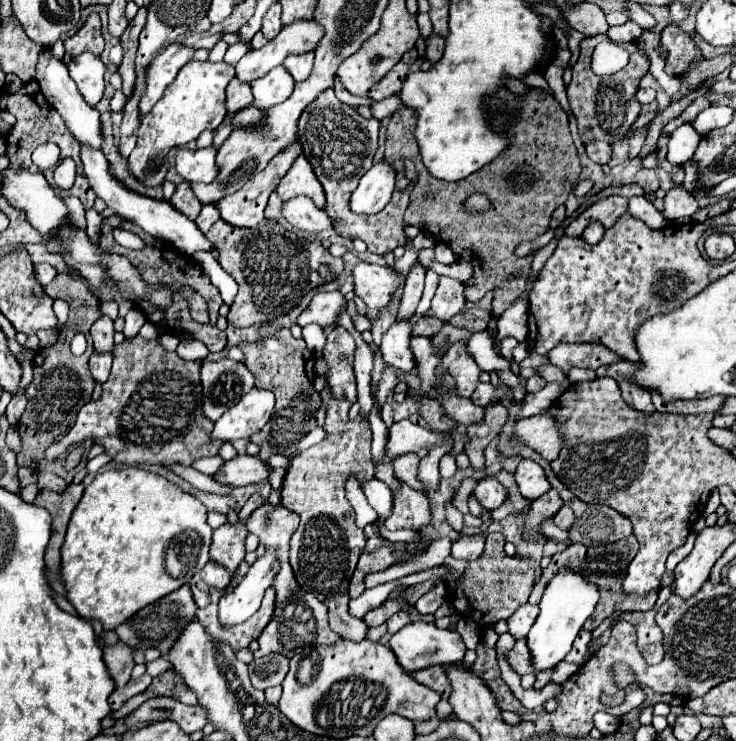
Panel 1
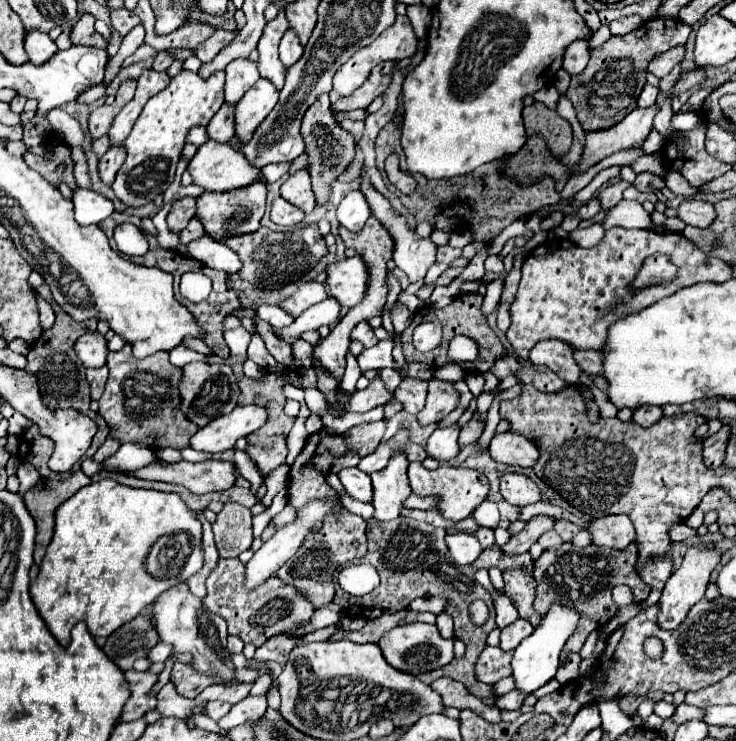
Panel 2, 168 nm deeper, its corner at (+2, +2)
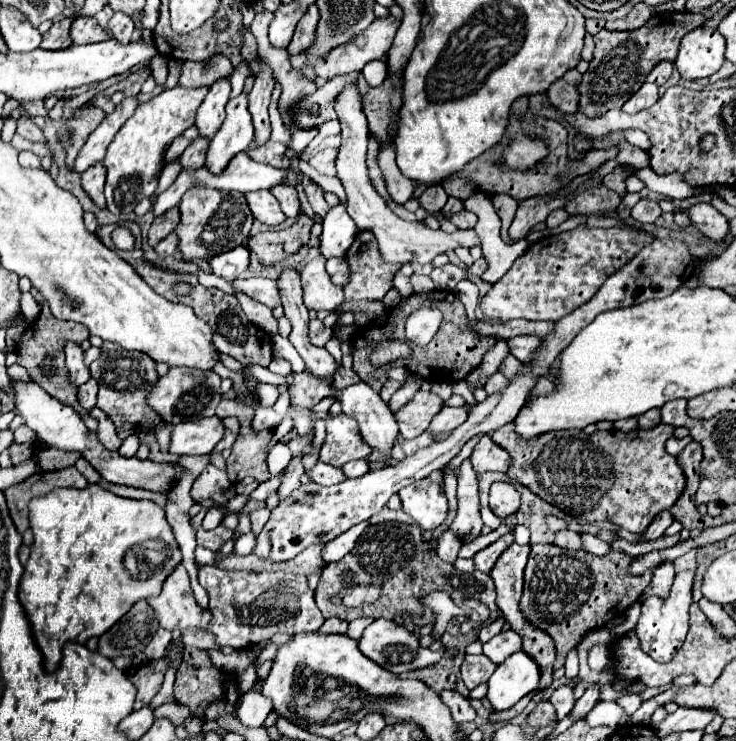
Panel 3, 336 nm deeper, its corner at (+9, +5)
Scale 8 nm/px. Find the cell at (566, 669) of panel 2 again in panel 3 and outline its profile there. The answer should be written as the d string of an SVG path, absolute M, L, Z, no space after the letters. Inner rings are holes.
M569 685L565 687L559 687L557 691L553 691L551 695L551 703L555 707L556 721L560 722L565 715L569 715L569 711L573 709L573 703L575 703L575 697L573 697L573 689Z

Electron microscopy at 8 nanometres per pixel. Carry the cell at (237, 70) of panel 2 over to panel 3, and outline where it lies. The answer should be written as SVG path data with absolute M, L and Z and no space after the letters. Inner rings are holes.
M229 79L217 81L217 85L211 85L205 101L201 103L197 111L197 119L195 119L195 127L199 129L201 137L211 139L219 131L225 119L225 105L229 101L229 93L231 93Z

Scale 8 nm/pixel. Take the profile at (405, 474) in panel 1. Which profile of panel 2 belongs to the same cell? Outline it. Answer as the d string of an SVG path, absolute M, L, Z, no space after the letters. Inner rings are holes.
M410 462L408 466L408 480L412 486L412 492L418 496L430 496L430 494L438 494L440 500L440 512L446 518L452 520L464 520L468 518L484 500L488 500L488 492L490 492L490 482L488 478L478 472L478 470L470 470L470 468L454 468L454 466L440 466L438 470L426 470L422 466L422 462Z

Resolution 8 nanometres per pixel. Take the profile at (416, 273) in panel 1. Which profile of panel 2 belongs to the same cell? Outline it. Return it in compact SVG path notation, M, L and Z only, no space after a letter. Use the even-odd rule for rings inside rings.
M362 178L360 190L368 196L372 214L378 220L382 220L382 224L396 240L396 248L394 248L396 266L406 272L412 284L424 280L428 268L434 264L436 244L430 238L418 238L416 232L392 210L390 202L368 184L368 180Z

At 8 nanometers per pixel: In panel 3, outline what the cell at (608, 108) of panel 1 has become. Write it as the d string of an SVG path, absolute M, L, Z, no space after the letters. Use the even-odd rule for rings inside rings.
M661 13L661 15L653 15L649 21L655 21L655 25L651 27L649 23L639 27L639 29L633 29L633 31L599 31L593 39L595 39L595 59L591 61L589 65L589 71L583 75L583 81L581 81L581 87L579 87L579 95L581 95L581 101L579 101L579 111L587 117L597 117L601 113L607 113L609 109L621 109L623 103L645 83L649 71L661 63L661 61L675 61L677 57L677 45L681 41L681 37L685 33L689 33L691 29L695 27L701 27L705 23L705 17L703 15L695 15L695 13Z

